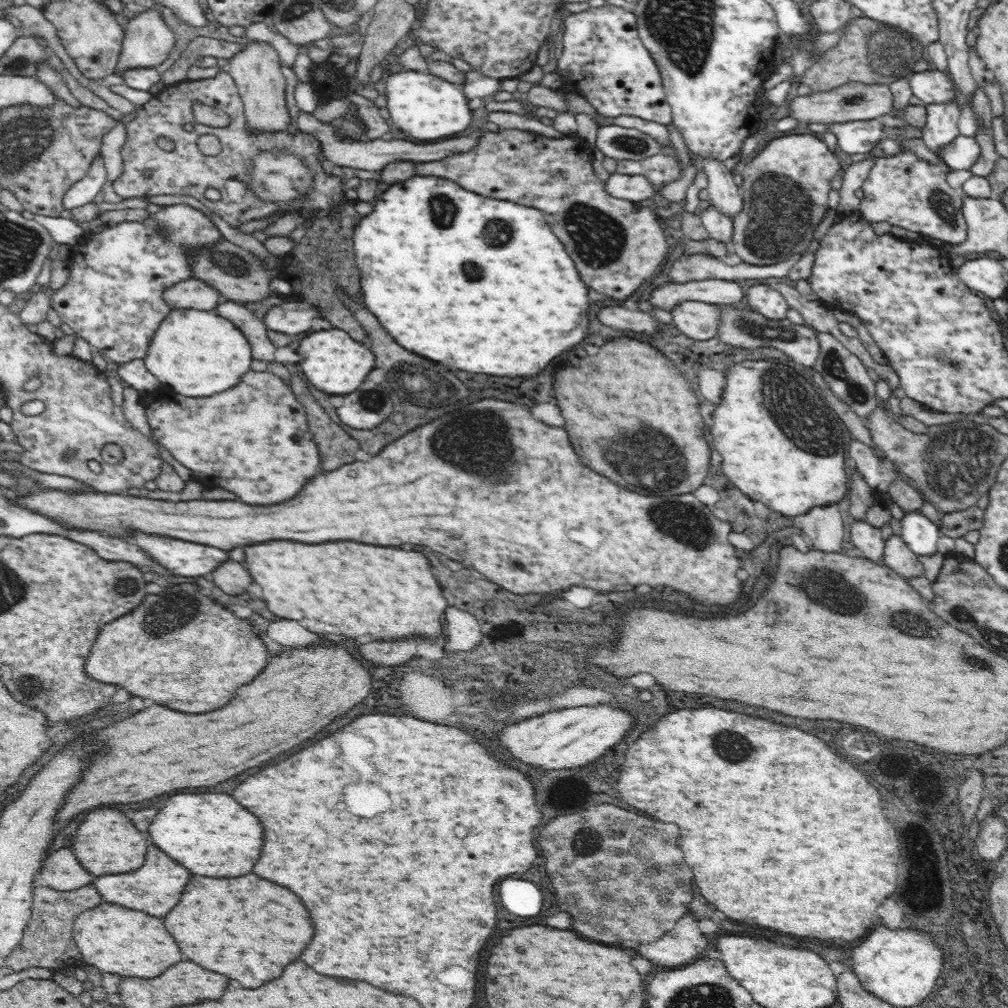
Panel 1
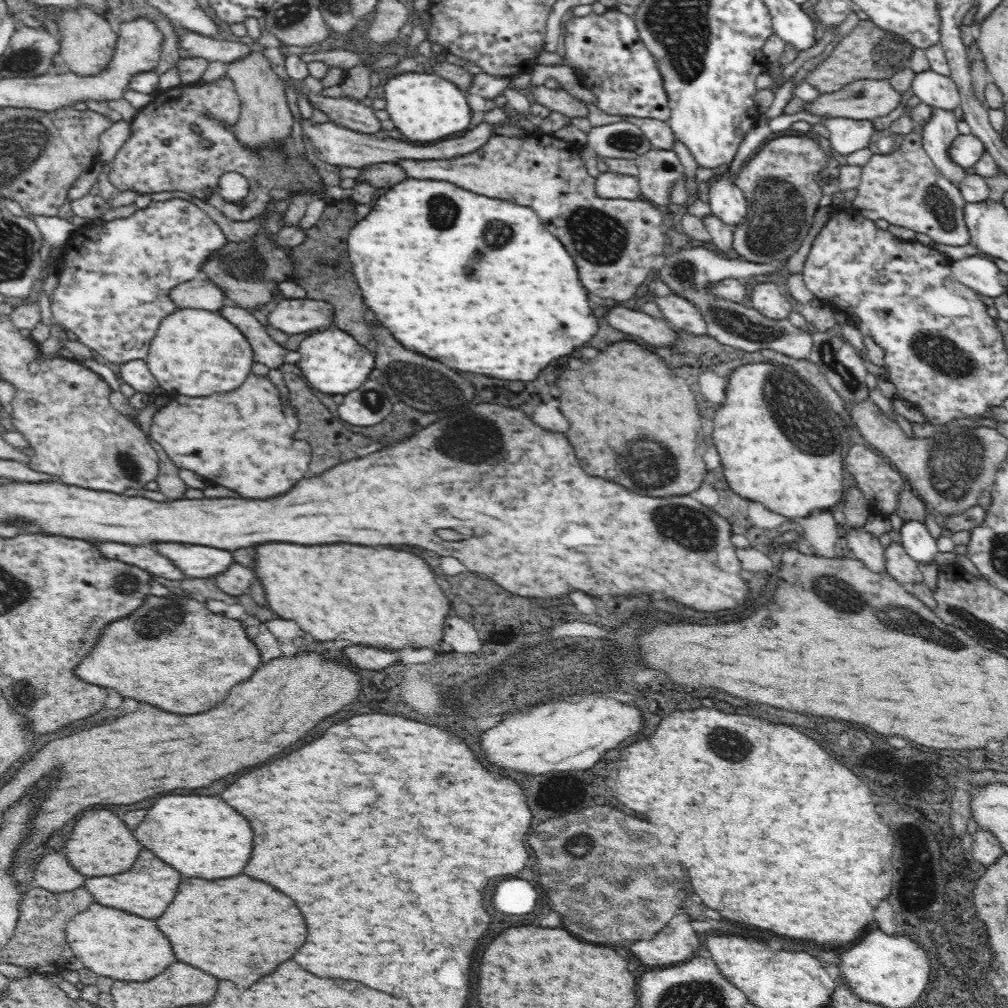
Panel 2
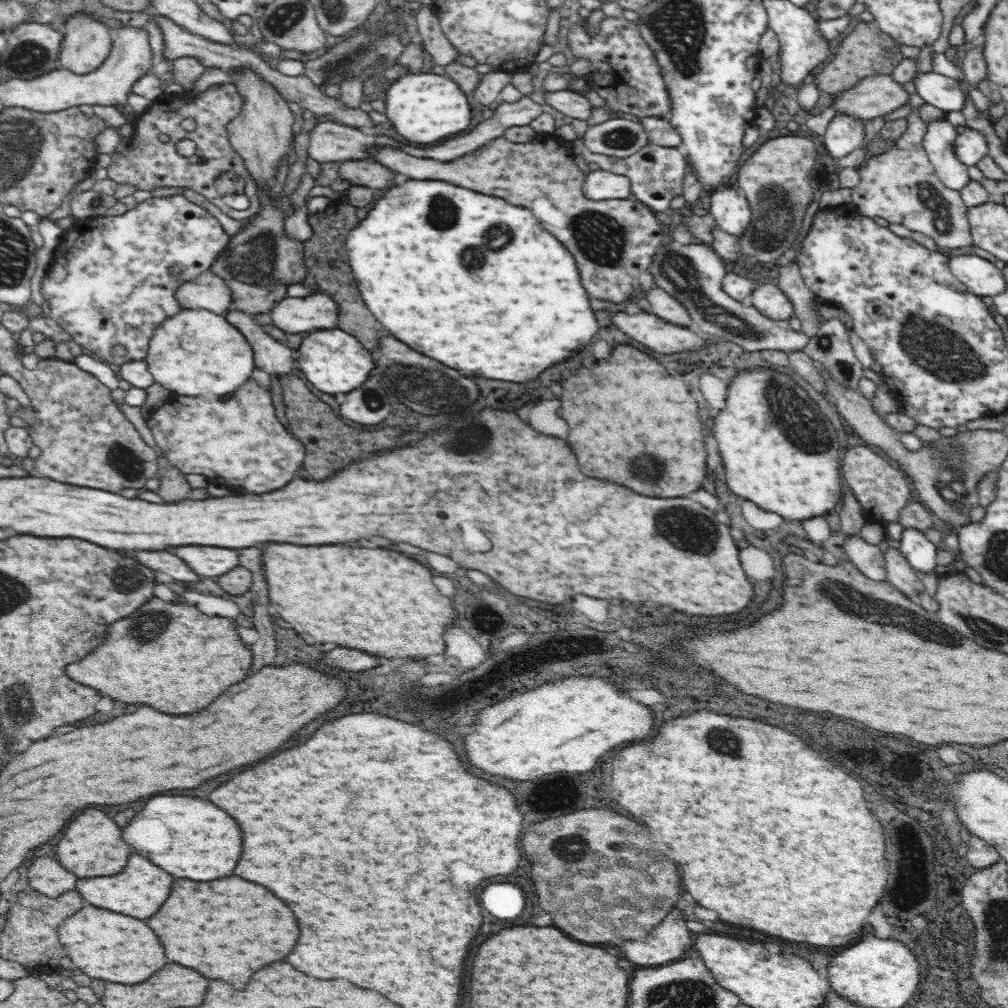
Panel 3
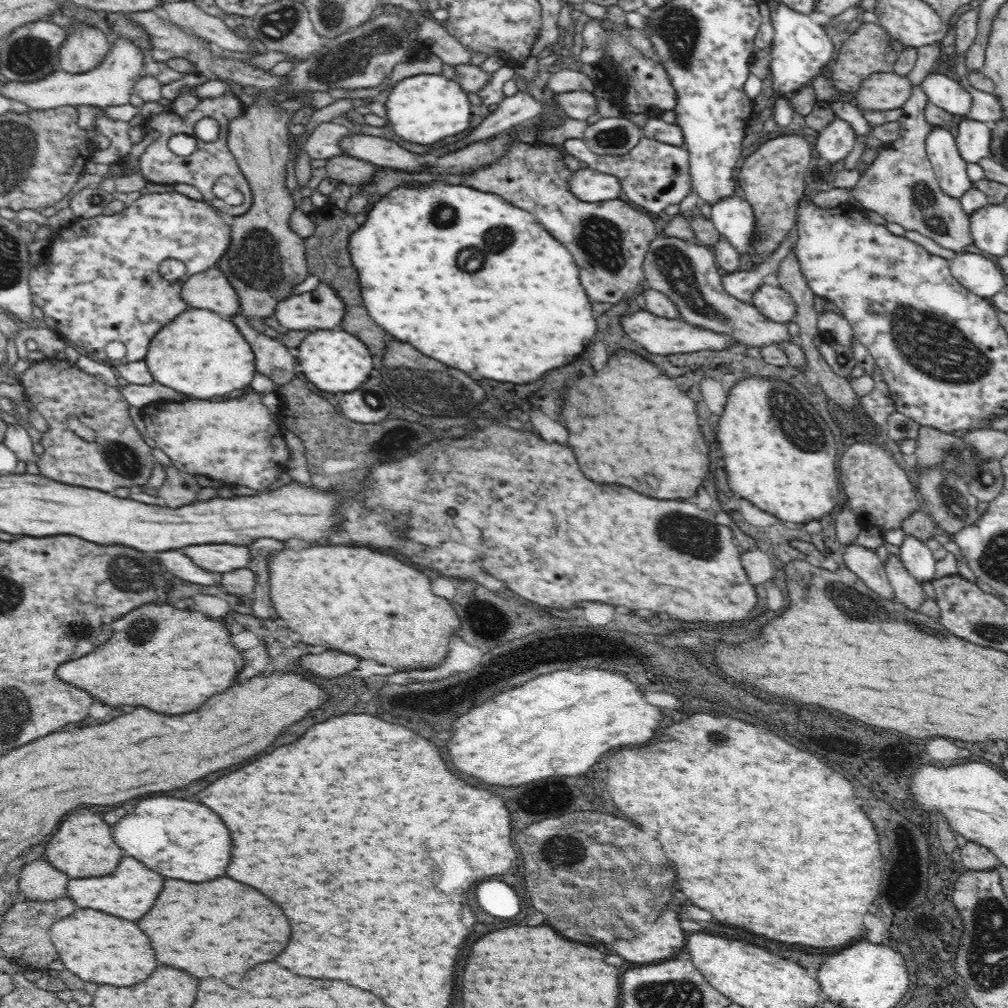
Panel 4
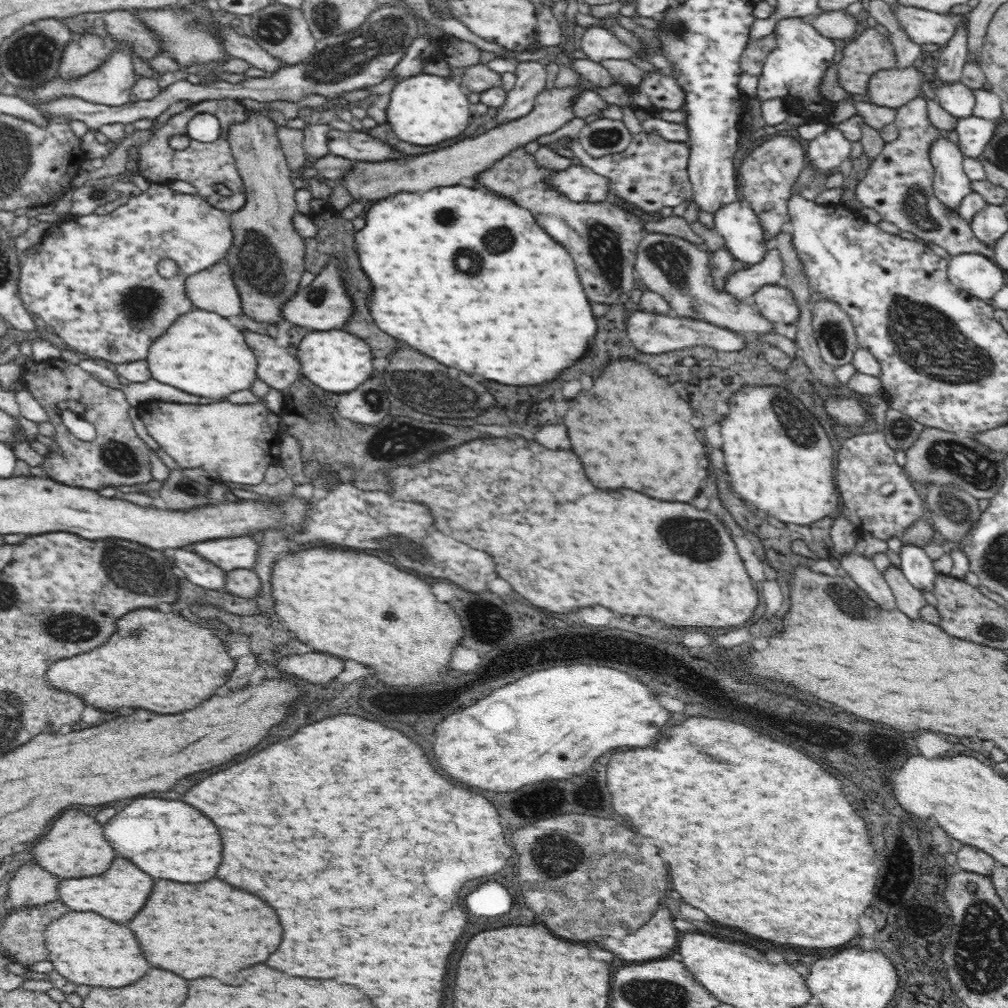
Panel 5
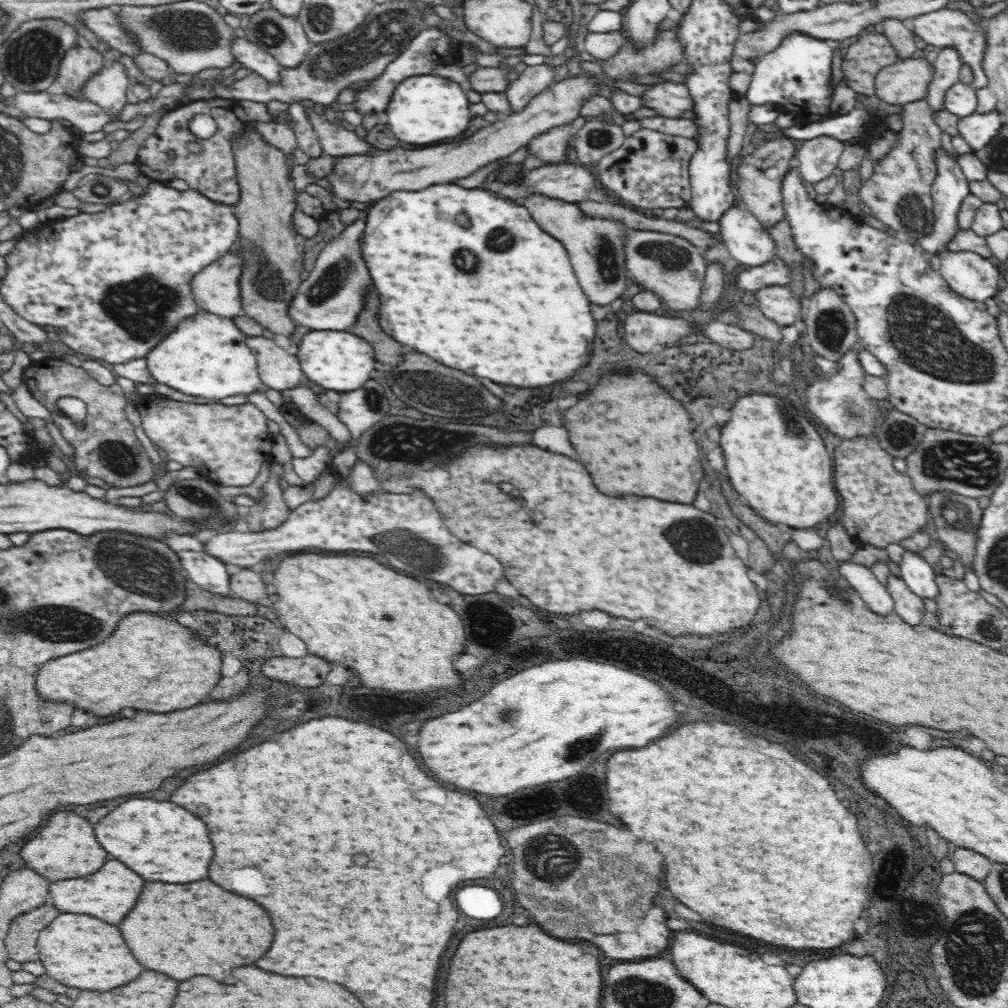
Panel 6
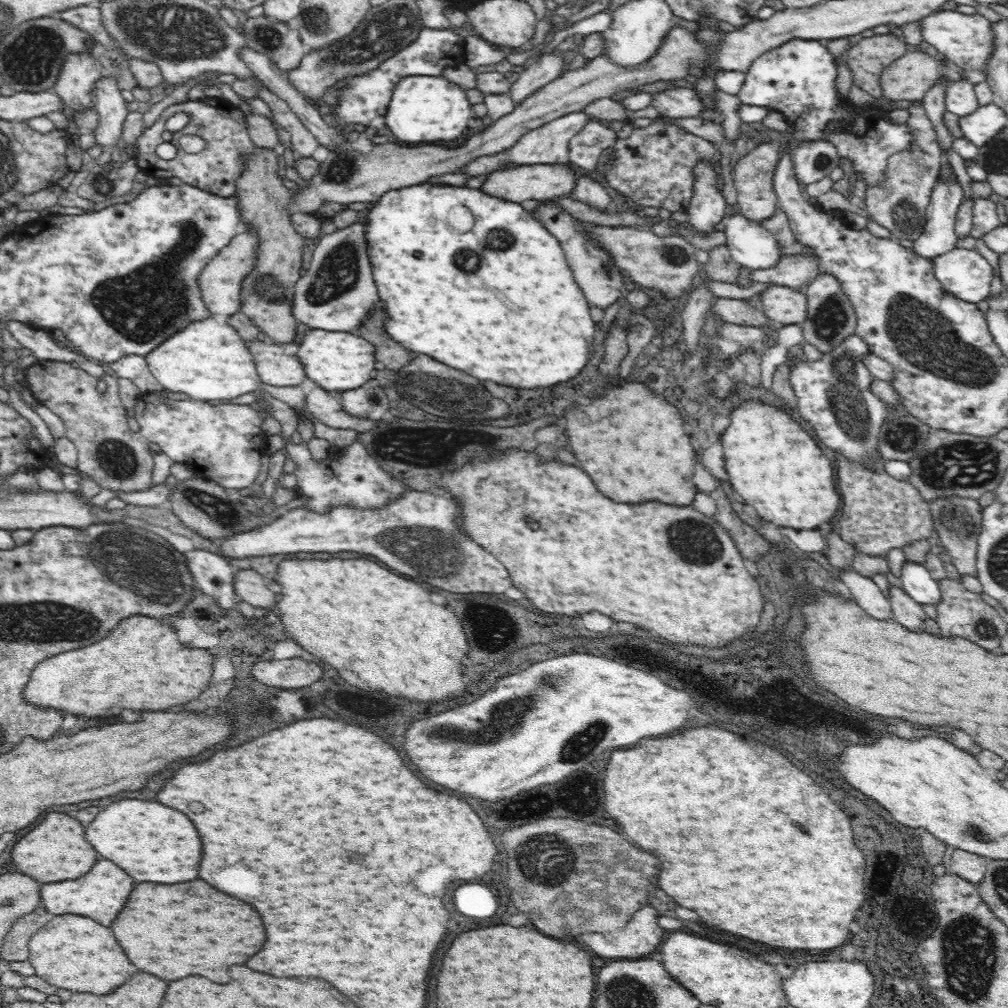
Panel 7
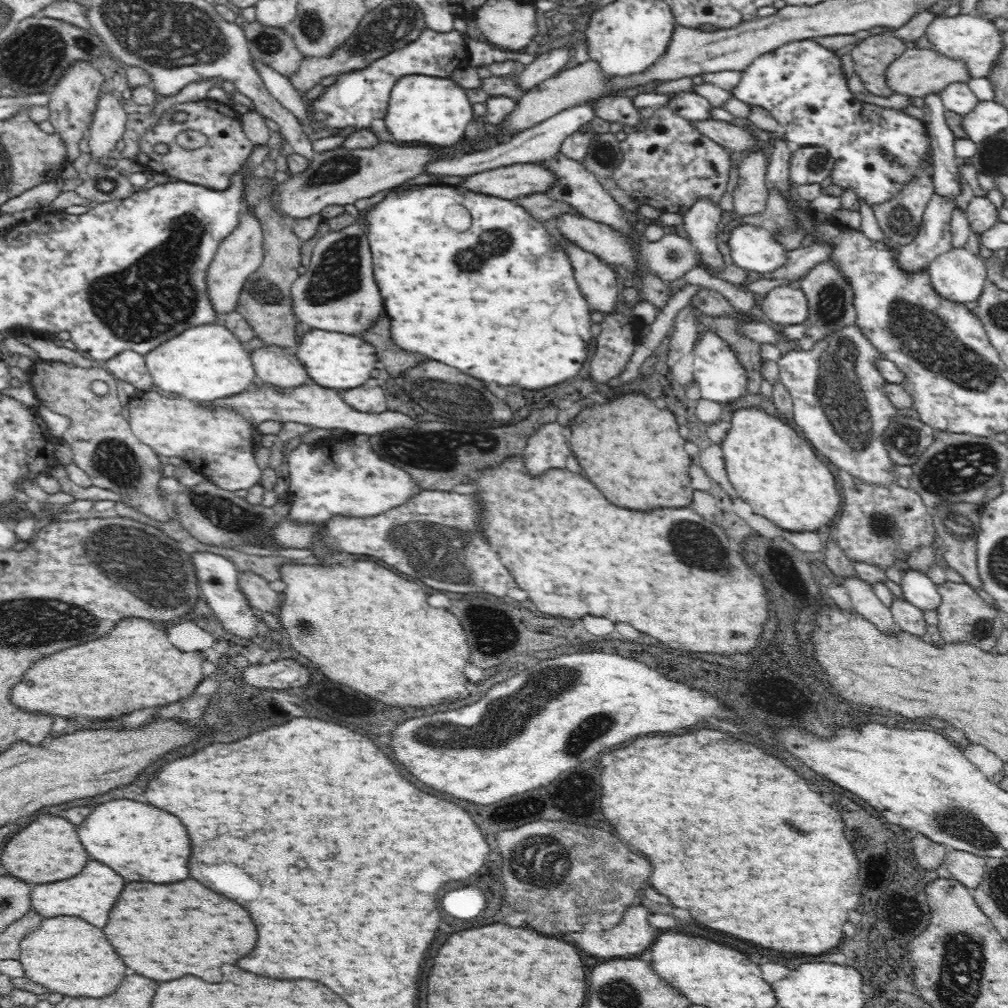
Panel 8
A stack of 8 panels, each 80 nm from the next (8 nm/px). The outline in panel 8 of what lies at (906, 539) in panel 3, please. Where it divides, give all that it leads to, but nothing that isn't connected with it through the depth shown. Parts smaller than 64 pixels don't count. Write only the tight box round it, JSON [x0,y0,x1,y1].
[901,569,941,610]

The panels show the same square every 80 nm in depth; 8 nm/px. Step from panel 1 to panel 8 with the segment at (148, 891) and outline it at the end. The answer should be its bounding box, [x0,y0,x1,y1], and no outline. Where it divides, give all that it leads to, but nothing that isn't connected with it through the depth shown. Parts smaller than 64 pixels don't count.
[31,862,124,926]

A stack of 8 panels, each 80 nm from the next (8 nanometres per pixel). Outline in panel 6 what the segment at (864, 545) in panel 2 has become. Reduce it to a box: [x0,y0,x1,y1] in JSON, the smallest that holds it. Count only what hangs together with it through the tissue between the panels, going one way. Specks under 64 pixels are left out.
[839,561,895,614]

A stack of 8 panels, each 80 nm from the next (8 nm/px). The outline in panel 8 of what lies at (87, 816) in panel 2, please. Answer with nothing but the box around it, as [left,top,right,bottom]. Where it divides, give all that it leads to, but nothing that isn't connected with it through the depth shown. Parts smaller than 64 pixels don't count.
[2,814,88,885]

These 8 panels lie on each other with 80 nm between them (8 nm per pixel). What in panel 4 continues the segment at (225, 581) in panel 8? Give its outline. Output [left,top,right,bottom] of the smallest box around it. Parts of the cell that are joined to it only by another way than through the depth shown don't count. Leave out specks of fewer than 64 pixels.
[160,550,220,586]

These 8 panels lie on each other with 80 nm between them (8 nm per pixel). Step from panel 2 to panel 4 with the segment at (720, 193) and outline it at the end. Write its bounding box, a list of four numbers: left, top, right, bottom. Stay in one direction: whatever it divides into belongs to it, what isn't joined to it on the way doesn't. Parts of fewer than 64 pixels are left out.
[711,197,755,254]

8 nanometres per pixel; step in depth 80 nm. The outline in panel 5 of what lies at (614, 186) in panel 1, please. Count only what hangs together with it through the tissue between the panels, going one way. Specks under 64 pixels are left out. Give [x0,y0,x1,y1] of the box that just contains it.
[546,165,608,203]

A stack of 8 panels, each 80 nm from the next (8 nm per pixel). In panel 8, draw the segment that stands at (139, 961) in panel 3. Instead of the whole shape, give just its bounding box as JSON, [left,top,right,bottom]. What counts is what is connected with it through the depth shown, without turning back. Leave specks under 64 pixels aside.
[20,918,126,998]

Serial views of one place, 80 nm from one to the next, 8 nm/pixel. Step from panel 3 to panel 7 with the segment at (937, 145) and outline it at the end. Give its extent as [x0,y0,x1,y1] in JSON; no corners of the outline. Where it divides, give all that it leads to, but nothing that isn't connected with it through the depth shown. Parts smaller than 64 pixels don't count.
[909,179,964,259]

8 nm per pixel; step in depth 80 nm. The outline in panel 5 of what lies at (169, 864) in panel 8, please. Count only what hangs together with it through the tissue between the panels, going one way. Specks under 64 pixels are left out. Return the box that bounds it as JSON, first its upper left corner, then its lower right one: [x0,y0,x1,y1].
[104,798,220,884]

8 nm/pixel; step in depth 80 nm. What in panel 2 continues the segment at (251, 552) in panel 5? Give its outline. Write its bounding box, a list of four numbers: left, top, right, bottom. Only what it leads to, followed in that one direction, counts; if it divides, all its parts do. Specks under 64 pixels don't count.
[154,542,234,578]

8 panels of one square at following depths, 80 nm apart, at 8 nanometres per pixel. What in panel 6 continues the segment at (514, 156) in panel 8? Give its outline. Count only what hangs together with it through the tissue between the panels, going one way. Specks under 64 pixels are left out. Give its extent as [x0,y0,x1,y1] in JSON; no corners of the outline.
[525,114,585,162]

